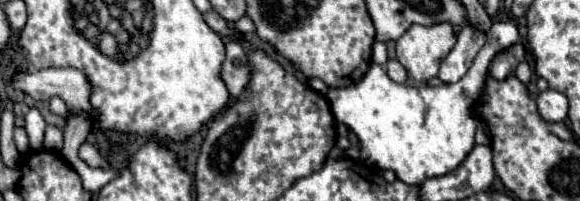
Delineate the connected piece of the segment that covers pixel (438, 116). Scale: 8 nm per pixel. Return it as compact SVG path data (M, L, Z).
M497 21L487 33L485 47L475 57L467 75L453 85L401 85L389 79L387 71L371 63L363 79L349 87L329 91L331 111L339 123L349 127L361 141L361 161L379 169L393 169L403 183L423 183L429 177L445 175L463 161L463 155L475 145L477 119L473 105L483 91L485 73L499 49L515 45L517 27L511 21Z

